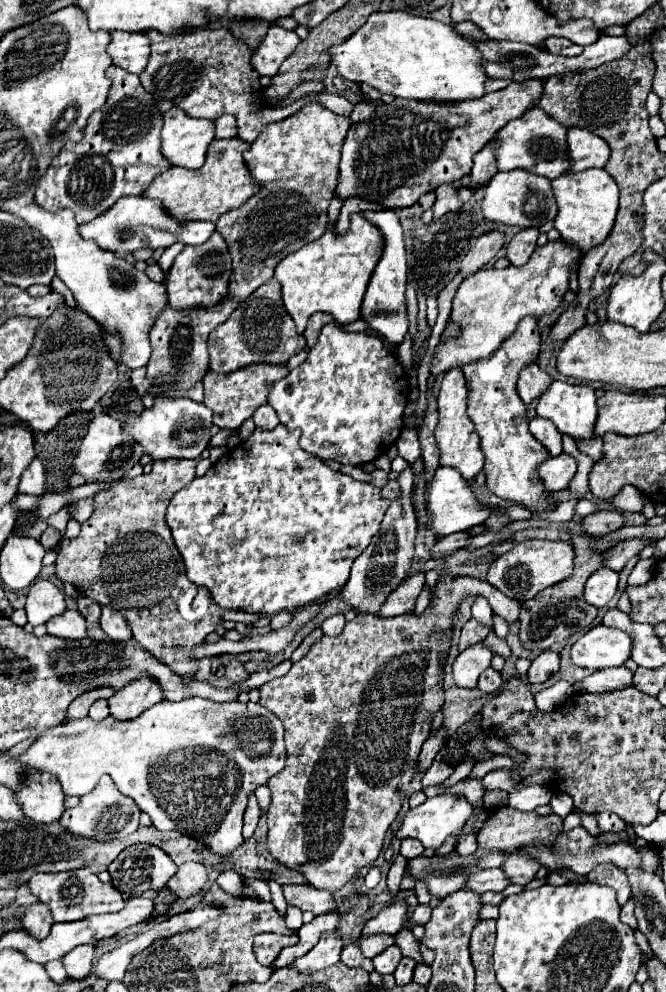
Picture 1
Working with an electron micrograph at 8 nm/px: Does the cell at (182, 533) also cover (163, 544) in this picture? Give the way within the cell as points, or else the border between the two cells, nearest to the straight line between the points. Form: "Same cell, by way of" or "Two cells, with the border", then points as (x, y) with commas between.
Two cells, with the border (194, 480), (190, 486), (186, 486), (174, 494), (166, 512), (166, 522), (170, 527), (174, 544), (181, 552), (186, 576), (199, 587)

